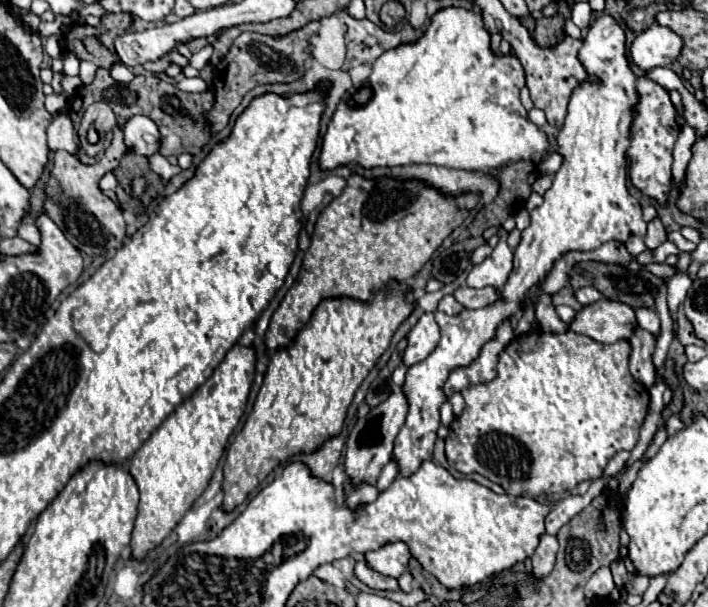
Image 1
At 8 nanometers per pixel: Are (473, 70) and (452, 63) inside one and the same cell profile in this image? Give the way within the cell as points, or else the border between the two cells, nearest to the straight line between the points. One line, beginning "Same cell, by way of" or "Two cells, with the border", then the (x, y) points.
Same cell, by way of (469, 79)

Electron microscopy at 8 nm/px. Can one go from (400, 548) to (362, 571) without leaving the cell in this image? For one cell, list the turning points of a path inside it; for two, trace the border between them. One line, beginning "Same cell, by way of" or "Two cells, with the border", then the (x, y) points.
Two cells, with the border (361, 558), (365, 560), (367, 567), (370, 567), (373, 571), (377, 571), (381, 575), (398, 578)

